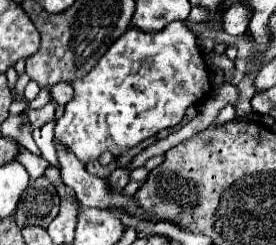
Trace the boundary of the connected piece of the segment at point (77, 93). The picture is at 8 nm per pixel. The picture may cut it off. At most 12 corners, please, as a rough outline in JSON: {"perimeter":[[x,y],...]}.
{"perimeter":[[184,22],[128,28],[54,140],[120,156],[212,90]]}

